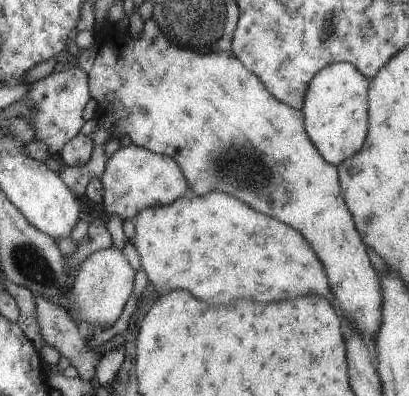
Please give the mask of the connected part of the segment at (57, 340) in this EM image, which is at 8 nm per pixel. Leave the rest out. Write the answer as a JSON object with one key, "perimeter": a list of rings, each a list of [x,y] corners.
{"perimeter":[[[43,295],[36,298],[36,305],[44,344],[53,346],[61,356],[67,358],[81,378],[95,379],[94,369],[100,353],[96,349],[86,350],[88,336],[82,337],[66,310]]]}

